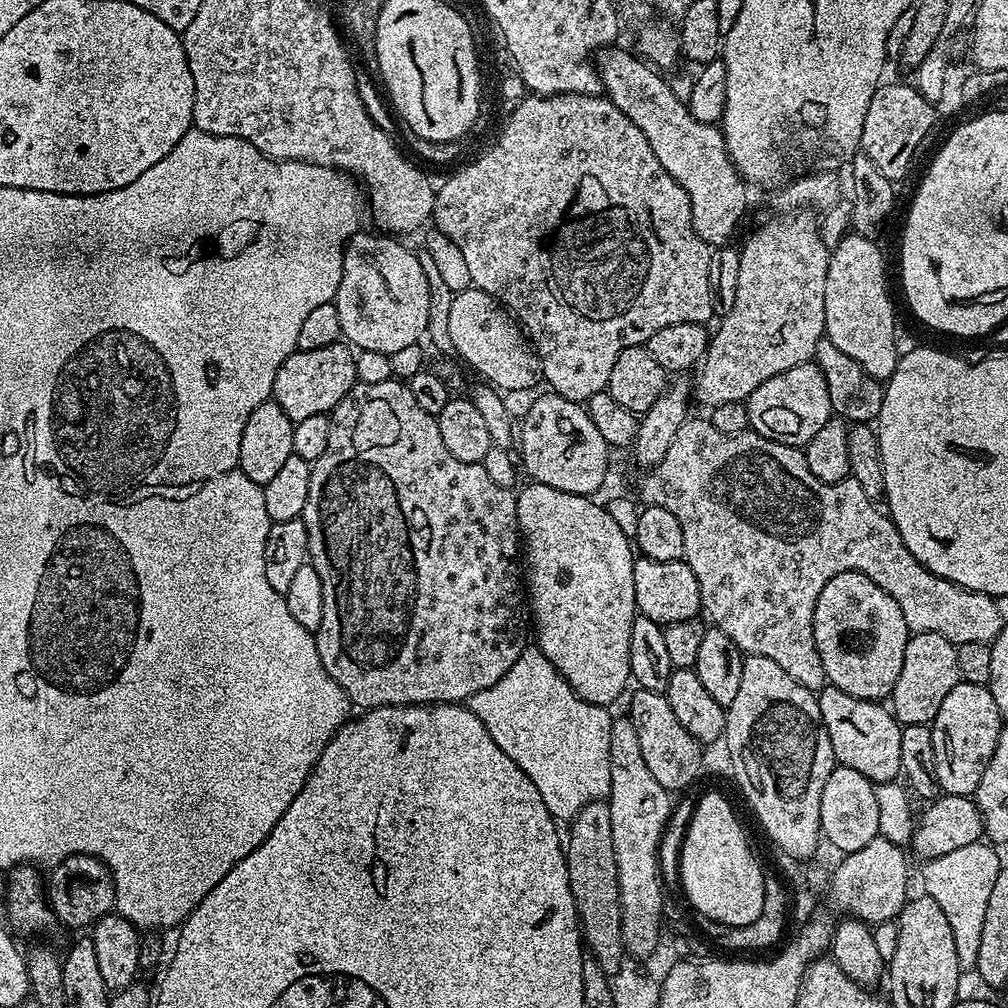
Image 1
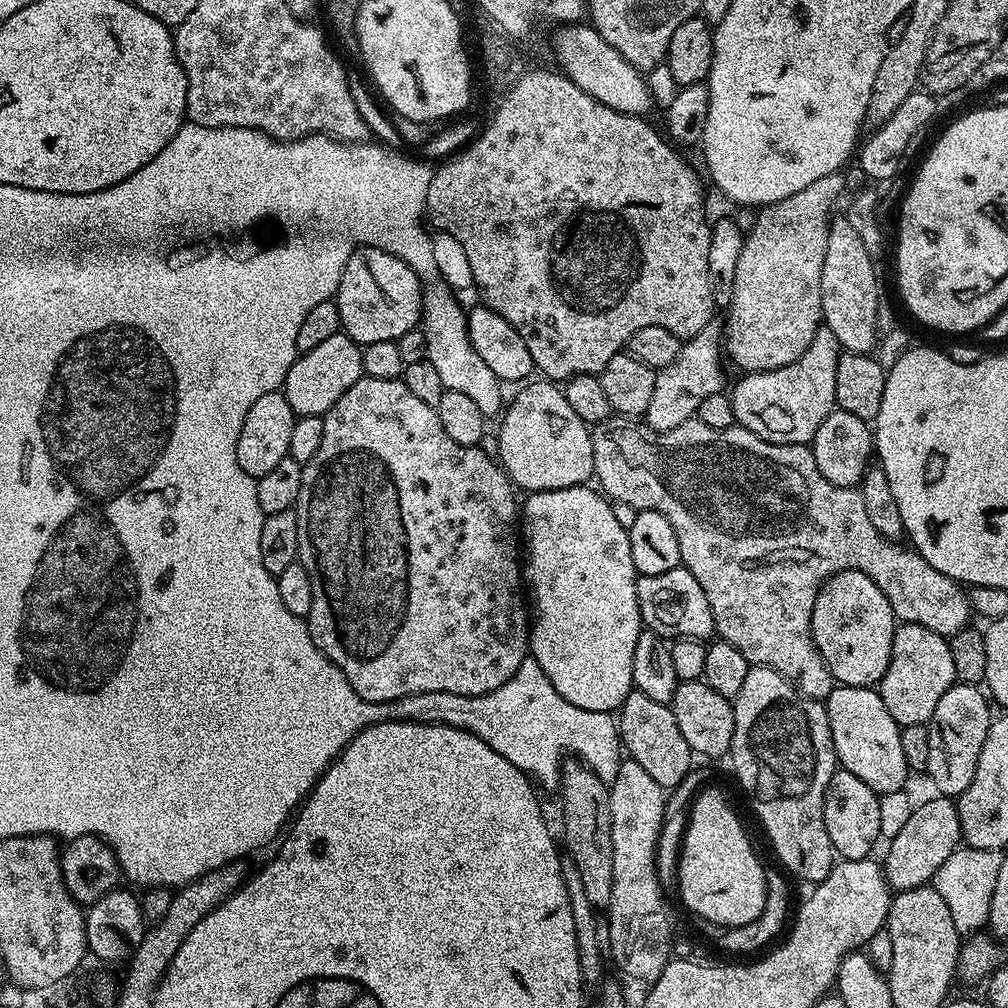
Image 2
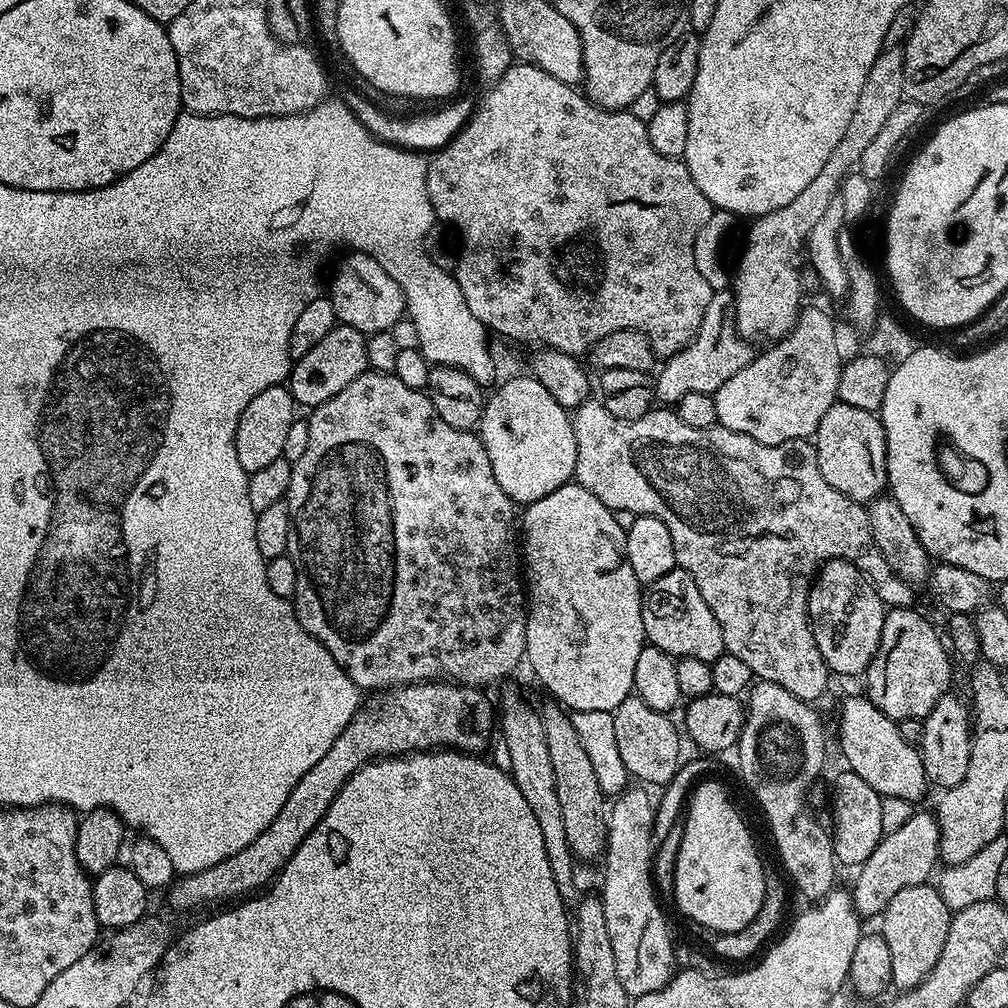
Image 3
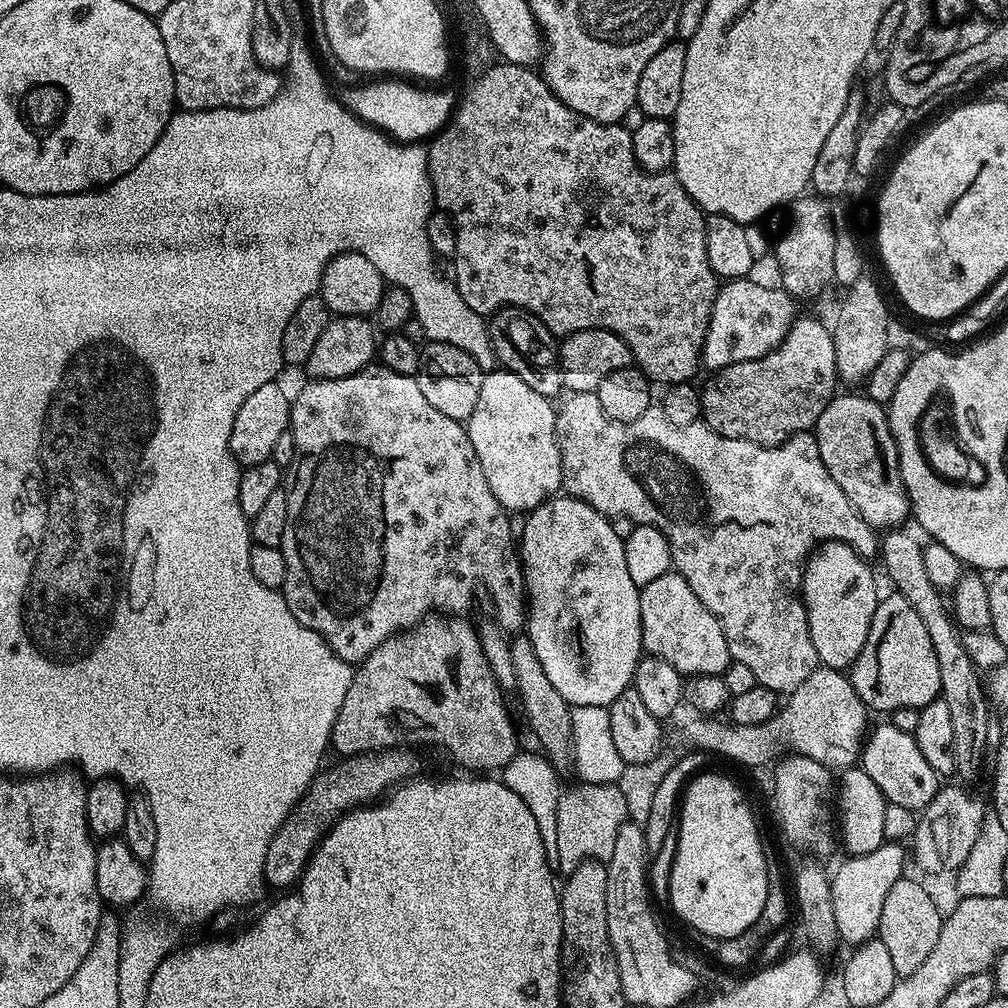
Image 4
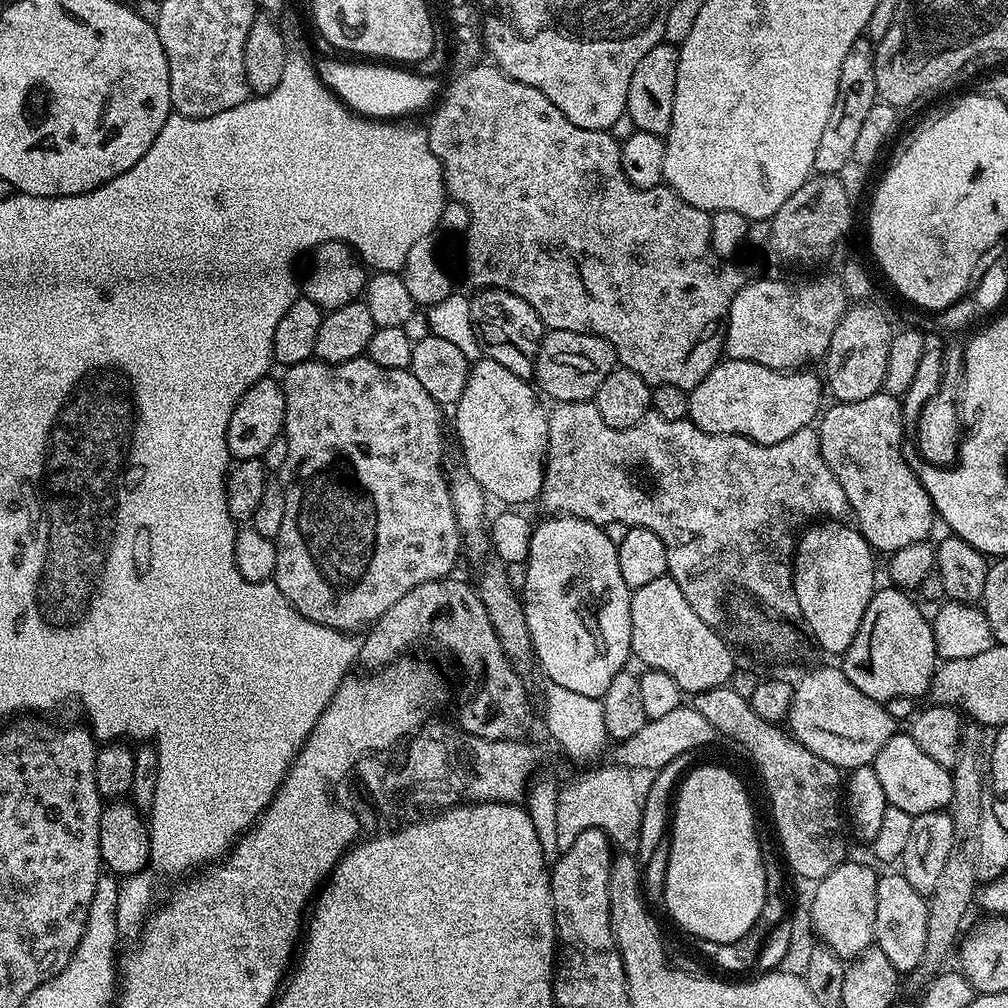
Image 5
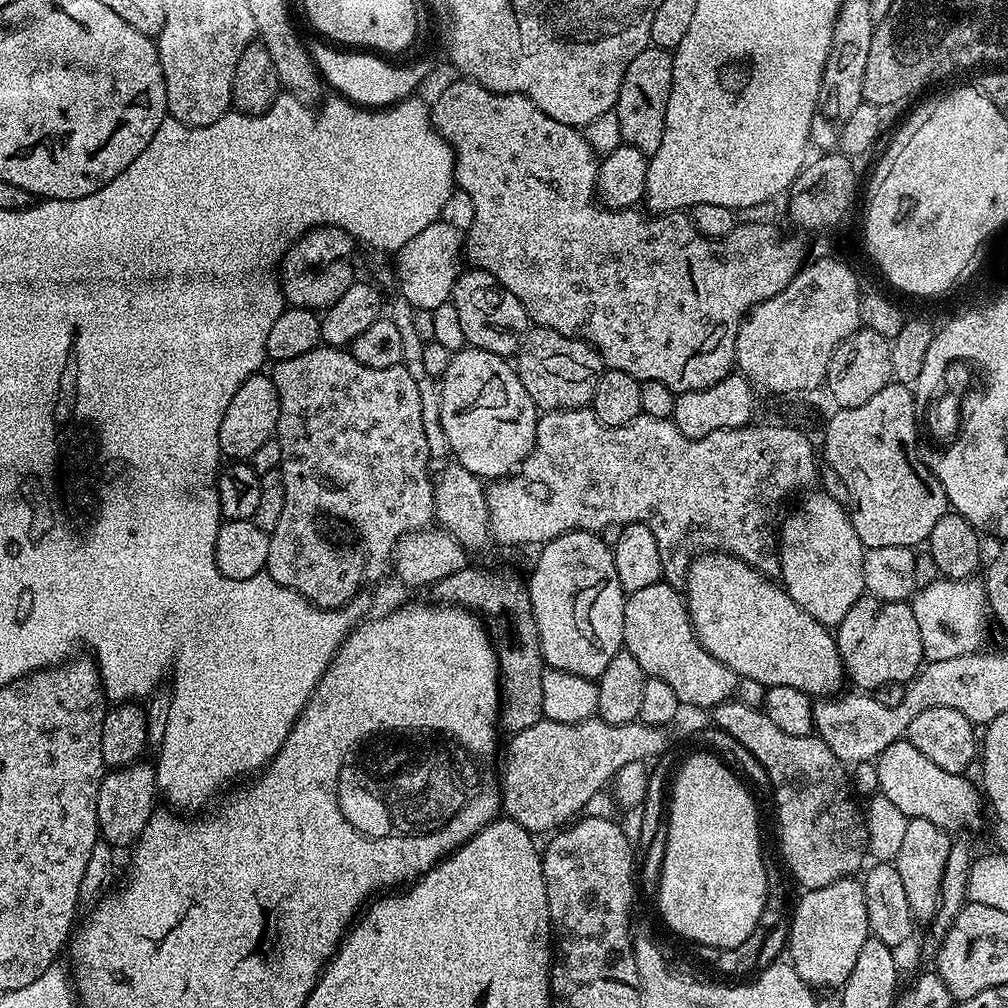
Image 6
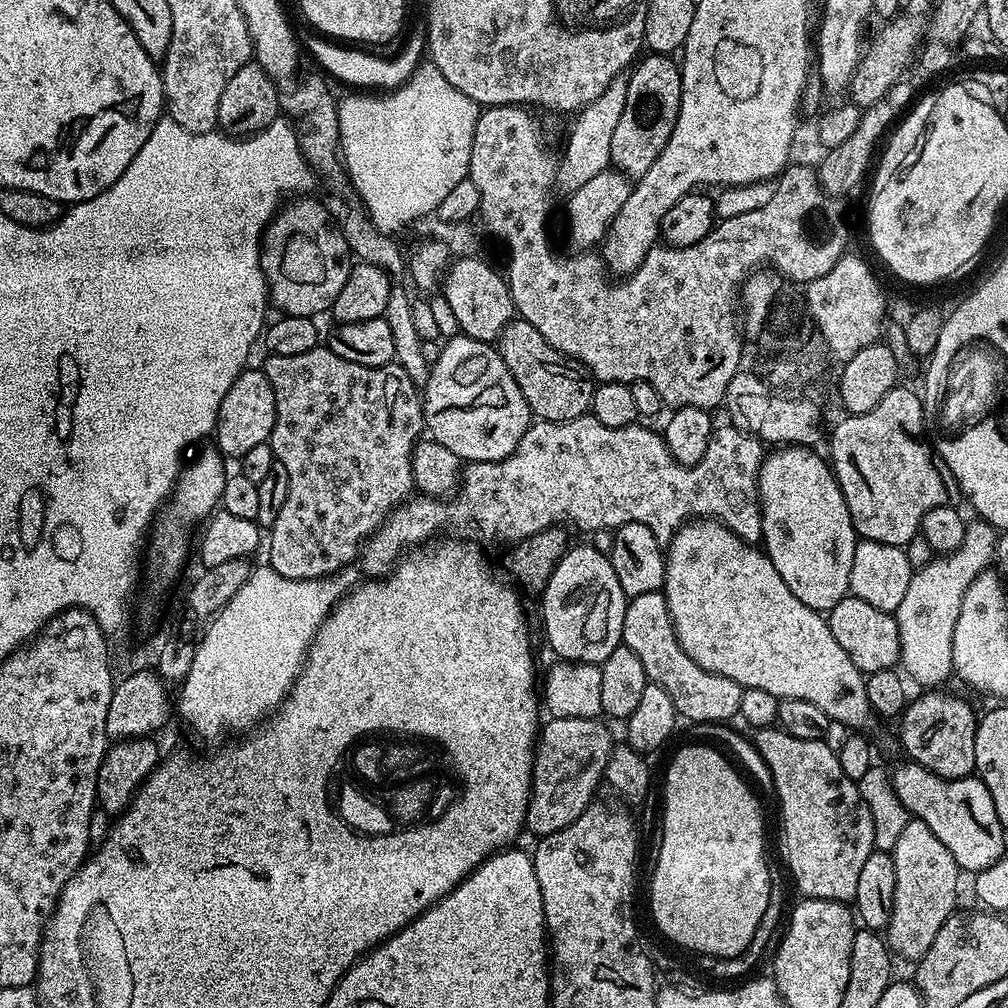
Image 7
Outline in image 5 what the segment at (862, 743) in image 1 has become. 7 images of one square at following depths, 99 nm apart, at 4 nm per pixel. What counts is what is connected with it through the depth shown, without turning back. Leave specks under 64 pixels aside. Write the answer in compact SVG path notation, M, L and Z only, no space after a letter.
M897 734L878 750L874 761L878 774L878 782L882 782L882 790L886 793L889 804L898 806L898 810L906 810L912 817L927 812L939 812L947 809L952 802L952 773L949 769L938 766L934 758L922 754L918 742L914 742L911 734Z

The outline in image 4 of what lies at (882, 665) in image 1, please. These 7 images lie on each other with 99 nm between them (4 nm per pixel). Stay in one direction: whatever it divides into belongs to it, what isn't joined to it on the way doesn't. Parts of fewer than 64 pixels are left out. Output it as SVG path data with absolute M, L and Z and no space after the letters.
M825 540L817 544L816 549L808 555L804 563L804 582L802 595L804 609L808 615L810 642L814 642L817 661L826 668L851 669L852 663L862 654L862 646L866 646L866 634L870 634L870 622L874 618L874 610L878 603L876 596L876 580L868 569L869 561L853 550L846 542Z

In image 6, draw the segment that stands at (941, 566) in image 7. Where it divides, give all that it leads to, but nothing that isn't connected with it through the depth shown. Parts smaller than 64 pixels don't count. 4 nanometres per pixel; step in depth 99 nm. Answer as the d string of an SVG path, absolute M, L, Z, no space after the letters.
M979 577L964 580L936 578L925 587L923 585L910 603L918 622L924 657L929 663L971 655L983 645L987 592Z

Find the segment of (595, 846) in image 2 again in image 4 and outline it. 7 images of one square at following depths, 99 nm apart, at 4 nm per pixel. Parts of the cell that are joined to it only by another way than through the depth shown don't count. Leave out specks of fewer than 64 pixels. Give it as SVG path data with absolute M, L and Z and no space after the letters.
M520 634L510 643L509 652L517 675L515 695L520 695L520 704L524 707L524 716L528 719L528 728L536 735L540 743L539 751L547 757L557 772L564 774L573 767L572 759L572 708L554 690L550 678L546 678L546 670L542 670L542 662L538 662L538 654L534 654L534 646L528 641L527 635Z

